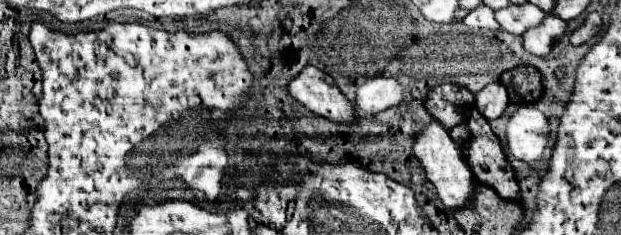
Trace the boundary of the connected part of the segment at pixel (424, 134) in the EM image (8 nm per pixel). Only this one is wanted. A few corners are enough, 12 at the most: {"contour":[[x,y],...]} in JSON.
{"contour":[[442,125],[414,135],[414,157],[448,209],[476,189],[460,147]]}

